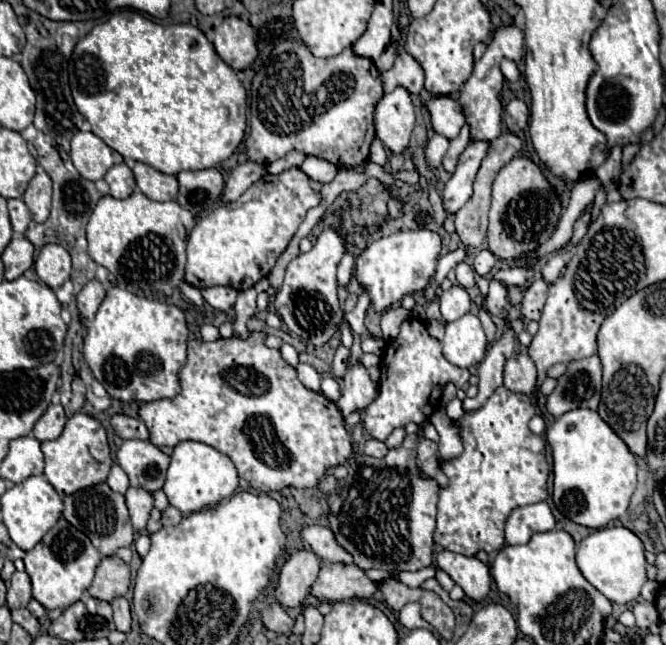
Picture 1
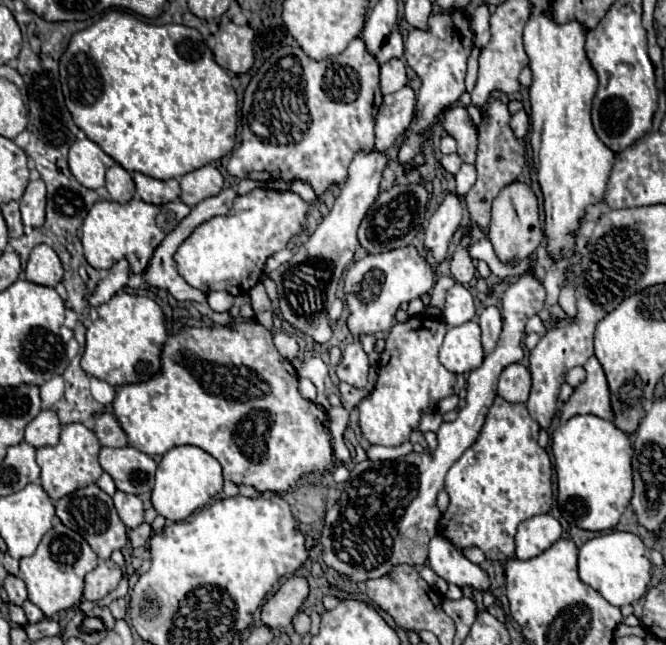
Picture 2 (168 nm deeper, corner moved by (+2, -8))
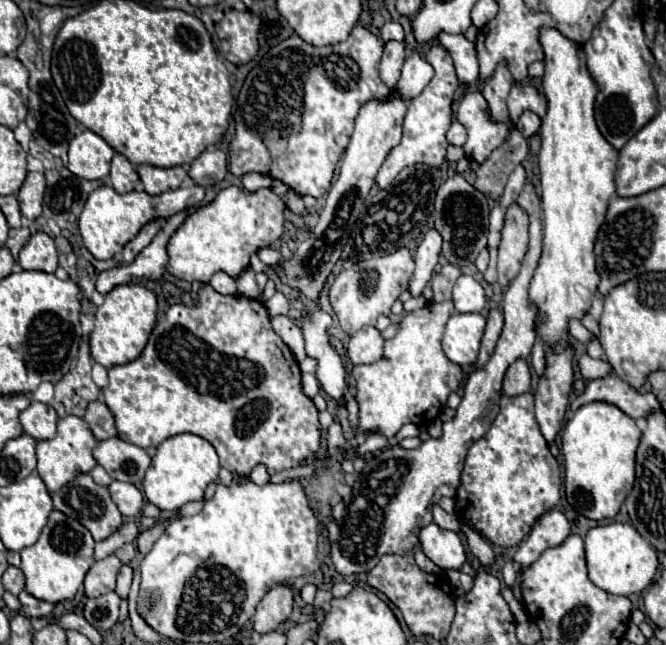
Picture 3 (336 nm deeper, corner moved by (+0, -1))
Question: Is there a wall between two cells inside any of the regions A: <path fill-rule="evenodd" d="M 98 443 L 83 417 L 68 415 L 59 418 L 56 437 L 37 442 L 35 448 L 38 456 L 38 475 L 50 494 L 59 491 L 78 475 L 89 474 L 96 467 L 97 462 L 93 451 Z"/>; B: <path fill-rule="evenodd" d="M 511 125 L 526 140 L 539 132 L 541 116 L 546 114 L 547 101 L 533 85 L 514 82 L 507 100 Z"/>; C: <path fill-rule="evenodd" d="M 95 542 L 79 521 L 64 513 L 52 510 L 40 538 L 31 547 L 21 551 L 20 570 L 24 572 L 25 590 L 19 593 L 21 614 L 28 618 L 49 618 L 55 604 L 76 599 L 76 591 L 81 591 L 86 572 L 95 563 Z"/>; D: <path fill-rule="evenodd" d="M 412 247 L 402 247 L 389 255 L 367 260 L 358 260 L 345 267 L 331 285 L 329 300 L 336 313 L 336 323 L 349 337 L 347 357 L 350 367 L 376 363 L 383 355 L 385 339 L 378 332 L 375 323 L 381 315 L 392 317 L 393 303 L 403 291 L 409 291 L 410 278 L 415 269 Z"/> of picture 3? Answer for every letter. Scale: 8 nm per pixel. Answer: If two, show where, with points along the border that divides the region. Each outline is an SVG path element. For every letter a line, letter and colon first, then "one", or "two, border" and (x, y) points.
A: one
B: two, border (540, 116), (532, 110), (526, 109), (517, 118), (514, 125)
C: two, border (25, 591), (40, 598), (54, 604)
D: two, border (374, 326), (364, 325), (348, 336)

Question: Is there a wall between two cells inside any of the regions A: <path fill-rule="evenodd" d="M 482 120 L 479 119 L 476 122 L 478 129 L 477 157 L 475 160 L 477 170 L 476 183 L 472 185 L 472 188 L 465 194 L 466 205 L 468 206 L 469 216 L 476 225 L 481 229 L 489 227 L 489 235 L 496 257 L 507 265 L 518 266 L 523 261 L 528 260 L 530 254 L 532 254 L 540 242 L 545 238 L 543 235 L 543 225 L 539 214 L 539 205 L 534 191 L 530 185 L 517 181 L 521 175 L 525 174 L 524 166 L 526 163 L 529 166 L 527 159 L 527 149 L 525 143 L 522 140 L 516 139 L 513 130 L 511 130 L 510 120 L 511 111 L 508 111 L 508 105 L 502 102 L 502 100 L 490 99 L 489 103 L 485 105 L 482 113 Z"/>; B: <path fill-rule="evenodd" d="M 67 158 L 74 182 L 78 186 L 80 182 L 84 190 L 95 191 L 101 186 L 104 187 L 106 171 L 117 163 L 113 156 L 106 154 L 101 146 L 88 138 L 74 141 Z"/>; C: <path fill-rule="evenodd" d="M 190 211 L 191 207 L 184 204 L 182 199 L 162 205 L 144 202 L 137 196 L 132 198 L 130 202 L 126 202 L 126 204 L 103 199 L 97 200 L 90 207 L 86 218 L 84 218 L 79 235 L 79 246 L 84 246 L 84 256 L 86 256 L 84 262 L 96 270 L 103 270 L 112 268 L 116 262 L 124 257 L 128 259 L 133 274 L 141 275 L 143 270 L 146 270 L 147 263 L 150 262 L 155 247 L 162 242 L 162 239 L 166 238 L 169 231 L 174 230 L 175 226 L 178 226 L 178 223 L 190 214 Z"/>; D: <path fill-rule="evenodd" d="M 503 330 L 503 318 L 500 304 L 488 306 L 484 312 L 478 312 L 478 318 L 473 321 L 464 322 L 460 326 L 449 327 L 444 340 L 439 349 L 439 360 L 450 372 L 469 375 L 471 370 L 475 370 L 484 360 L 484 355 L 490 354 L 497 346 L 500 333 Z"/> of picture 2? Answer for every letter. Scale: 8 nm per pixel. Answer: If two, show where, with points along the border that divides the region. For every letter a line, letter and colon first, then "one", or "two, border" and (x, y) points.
A: two, border (516, 181), (512, 181), (493, 199), (488, 221), (489, 226)
B: one
C: one
D: two, border (476, 320), (480, 329), (480, 342), (484, 354)

